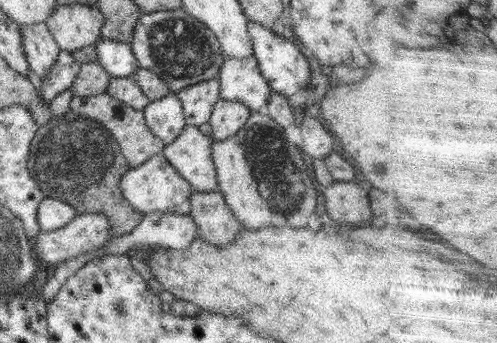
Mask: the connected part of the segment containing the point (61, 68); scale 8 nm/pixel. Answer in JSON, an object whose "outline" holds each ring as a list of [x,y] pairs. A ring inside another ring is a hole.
{"outline":[[[61,51],[57,62],[53,64],[47,78],[42,79],[43,100],[49,105],[53,98],[66,90],[70,90],[77,72],[81,70],[81,63],[69,51]]]}

